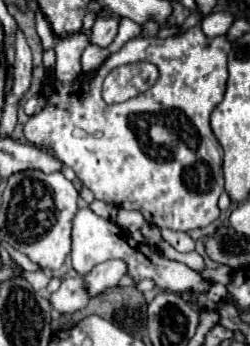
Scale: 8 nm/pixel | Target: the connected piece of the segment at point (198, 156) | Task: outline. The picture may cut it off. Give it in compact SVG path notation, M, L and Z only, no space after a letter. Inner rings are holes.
M199 25L167 39L135 37L127 41L117 53L109 55L93 73L93 77L79 77L71 85L63 85L59 81L45 83L43 93L49 97L49 105L41 113L29 117L25 123L25 137L37 147L49 147L53 155L71 167L81 183L93 191L95 199L113 203L119 209L139 211L149 223L157 227L167 227L173 231L207 227L219 219L221 209L217 201L225 191L223 153L209 127L209 115L225 95L229 51L231 43L227 35L207 37ZM137 61L151 61L159 67L157 83L139 97L119 105L107 105L101 97L101 85L107 73L117 65Z

